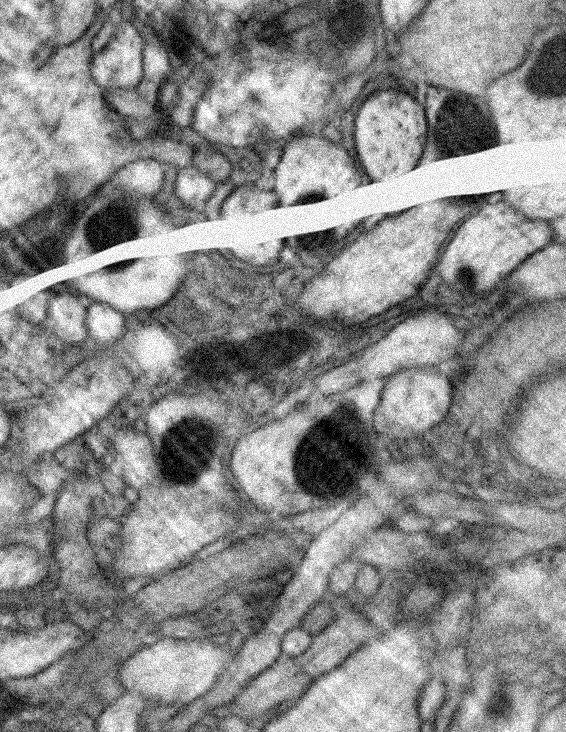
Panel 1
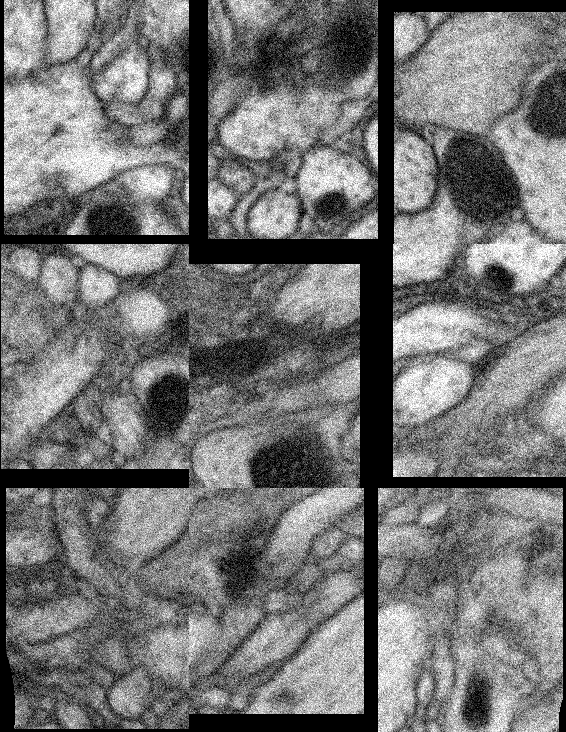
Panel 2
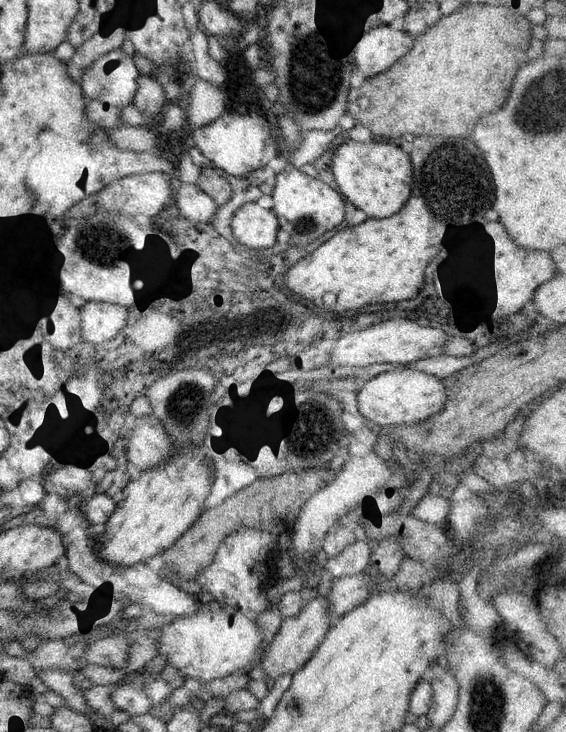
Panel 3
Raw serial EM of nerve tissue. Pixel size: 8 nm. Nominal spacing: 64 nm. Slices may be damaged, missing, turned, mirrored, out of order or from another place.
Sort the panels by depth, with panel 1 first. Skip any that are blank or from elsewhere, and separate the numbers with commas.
1, 2, 3

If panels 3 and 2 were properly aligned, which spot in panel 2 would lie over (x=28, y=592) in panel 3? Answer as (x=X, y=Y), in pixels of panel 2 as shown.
(x=31, y=588)

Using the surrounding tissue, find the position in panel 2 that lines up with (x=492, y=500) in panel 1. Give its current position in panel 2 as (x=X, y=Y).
(x=502, y=469)

